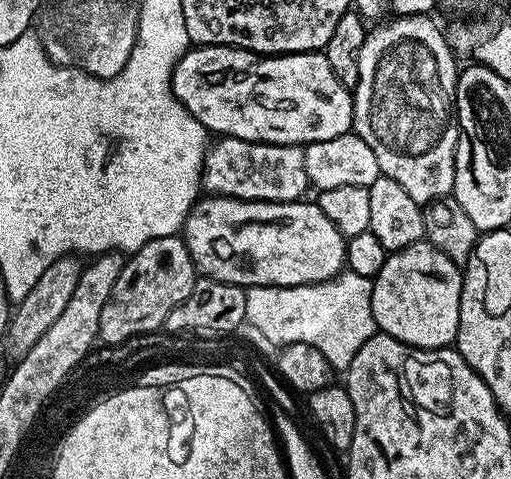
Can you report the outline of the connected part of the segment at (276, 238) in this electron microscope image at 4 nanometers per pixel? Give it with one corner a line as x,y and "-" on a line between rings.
205,195
187,215
183,236
200,276
242,287
310,285
331,279
346,268
347,239
309,199
244,201

